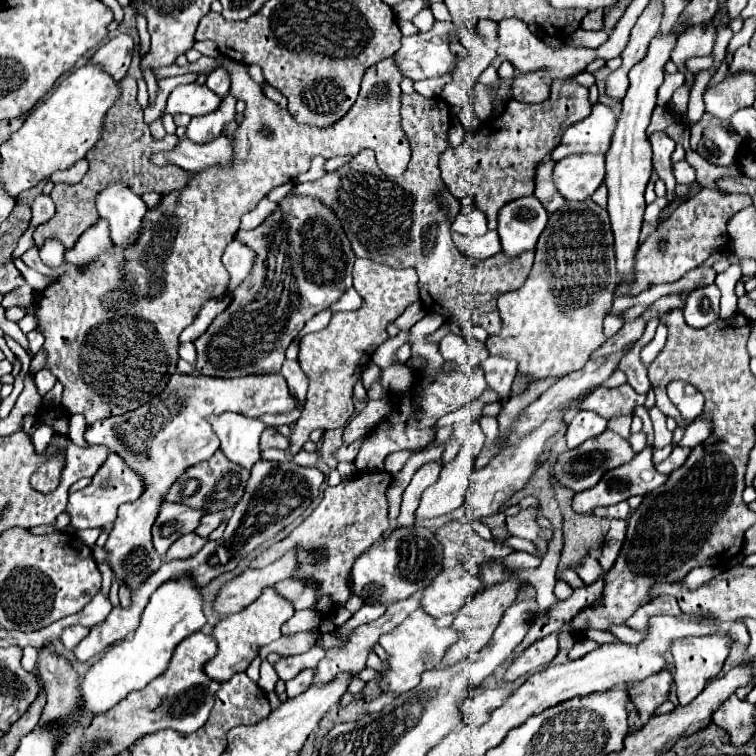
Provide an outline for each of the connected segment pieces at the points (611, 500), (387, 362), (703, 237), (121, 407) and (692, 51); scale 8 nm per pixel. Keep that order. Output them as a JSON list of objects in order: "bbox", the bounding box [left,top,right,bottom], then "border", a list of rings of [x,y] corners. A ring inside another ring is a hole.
[{"bbox":[572,446,666,514],"border":[[[646,446],[628,466],[620,466],[616,470],[610,470],[608,474],[604,474],[604,478],[592,488],[592,490],[586,490],[586,492],[578,492],[574,496],[574,502],[572,502],[572,508],[580,514],[590,514],[594,508],[598,506],[612,506],[612,504],[618,504],[622,500],[628,500],[630,496],[644,496],[648,492],[652,492],[654,488],[658,488],[660,484],[666,482],[666,476],[656,472],[654,464],[652,464],[652,446]]]},{"bbox":[372,330,410,370],"border":[[[404,330],[404,332],[398,332],[398,336],[386,340],[386,342],[384,342],[384,344],[382,344],[374,354],[372,354],[372,362],[374,362],[376,366],[380,366],[382,370],[388,368],[388,366],[398,364],[396,350],[398,350],[406,340],[408,340],[408,336],[410,336],[410,330]]]},{"bbox":[622,188,752,294],"border":[[[702,188],[696,196],[688,198],[684,204],[680,204],[670,214],[668,222],[664,226],[658,226],[656,232],[650,234],[646,238],[646,242],[638,248],[634,282],[632,282],[632,286],[622,286],[622,294],[640,294],[642,290],[646,290],[652,284],[676,282],[688,270],[700,266],[716,246],[726,248],[728,246],[728,232],[726,232],[728,218],[750,204],[752,204],[752,200],[746,194],[722,194],[718,190]],[[660,238],[668,240],[664,254],[658,250]]]},{"bbox":[22,54,411,424],"border":[[[220,54],[216,58],[202,56],[198,62],[190,64],[190,68],[168,66],[156,72],[156,78],[188,74],[188,72],[212,72],[216,68],[224,68],[230,74],[230,96],[244,100],[244,122],[238,126],[232,144],[236,146],[236,162],[232,168],[216,168],[204,170],[192,176],[188,190],[180,194],[170,194],[162,198],[156,210],[148,210],[148,218],[144,218],[144,226],[140,230],[140,238],[136,240],[136,248],[120,254],[116,246],[102,254],[96,264],[92,264],[86,272],[78,272],[72,266],[62,264],[56,270],[48,270],[40,258],[38,248],[32,246],[22,254],[22,262],[45,276],[58,274],[60,278],[36,295],[32,307],[25,307],[27,315],[38,316],[38,328],[44,332],[44,350],[48,354],[48,366],[54,376],[64,384],[62,402],[68,406],[72,414],[82,414],[88,424],[132,412],[140,406],[140,402],[148,402],[164,390],[168,378],[174,374],[174,364],[178,360],[178,336],[180,332],[194,322],[204,302],[212,298],[224,298],[228,294],[230,274],[222,264],[224,248],[236,238],[240,228],[242,214],[254,210],[258,202],[276,186],[282,186],[294,180],[298,174],[310,168],[310,160],[314,156],[334,158],[342,154],[358,154],[364,148],[374,148],[376,160],[384,174],[398,178],[406,172],[410,162],[411,149],[404,132],[400,130],[400,80],[404,74],[400,66],[394,62],[394,56],[388,56],[366,70],[364,86],[358,94],[354,106],[344,114],[336,124],[328,128],[320,128],[314,124],[298,124],[292,114],[270,100],[258,82],[254,82],[248,74],[248,66],[236,60],[230,60]]]},{"bbox":[672,22,716,85],"border":[[[712,22],[694,24],[684,32],[684,36],[678,38],[678,42],[672,50],[672,62],[684,74],[686,84],[693,85],[695,76],[684,68],[684,62],[692,56],[708,56],[712,52],[714,40],[716,40],[716,26]]]}]

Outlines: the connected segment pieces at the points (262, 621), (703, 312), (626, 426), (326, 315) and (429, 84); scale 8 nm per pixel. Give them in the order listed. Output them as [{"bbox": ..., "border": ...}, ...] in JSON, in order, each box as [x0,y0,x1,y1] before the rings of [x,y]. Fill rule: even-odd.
[{"bbox":[206,590,294,682],"border":[[[264,590],[264,594],[256,602],[252,602],[248,608],[222,618],[212,630],[212,636],[218,642],[218,654],[208,662],[206,674],[210,678],[226,682],[234,674],[244,672],[250,666],[250,662],[258,656],[258,650],[262,646],[280,638],[280,628],[282,624],[288,622],[288,618],[292,618],[292,614],[294,614],[292,602],[288,602],[276,590]]]},{"bbox":[684,284,720,328],"border":[[[708,284],[704,288],[694,290],[684,308],[686,324],[692,328],[706,328],[716,322],[720,314],[720,288],[716,284]]]},{"bbox":[608,416,632,438],"border":[[[632,416],[612,418],[612,420],[608,420],[608,428],[610,428],[610,430],[616,430],[620,436],[628,438],[628,436],[630,436],[630,418],[632,418]]]},{"bbox":[298,308,332,338],"border":[[[328,308],[328,310],[322,310],[322,312],[316,314],[316,316],[312,316],[312,318],[306,322],[306,326],[302,328],[302,332],[298,334],[298,338],[306,336],[306,334],[310,334],[310,332],[318,332],[318,330],[326,328],[328,322],[330,322],[330,318],[332,318],[332,310],[330,310],[330,308]]]},{"bbox":[414,76,450,96],"border":[[[440,76],[440,78],[430,78],[430,80],[420,80],[420,82],[414,82],[414,88],[418,94],[422,96],[440,96],[444,84],[448,84],[448,78],[450,76]]]}]

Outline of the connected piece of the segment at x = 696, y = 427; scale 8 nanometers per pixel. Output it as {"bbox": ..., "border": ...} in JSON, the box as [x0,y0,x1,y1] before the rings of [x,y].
{"bbox":[678,420,710,448],"border":[[[698,420],[698,422],[694,422],[692,426],[688,426],[688,428],[684,430],[684,436],[682,436],[682,440],[680,440],[678,444],[680,444],[680,446],[690,446],[690,448],[694,448],[694,446],[698,446],[700,442],[704,442],[708,434],[710,434],[708,422]]]}

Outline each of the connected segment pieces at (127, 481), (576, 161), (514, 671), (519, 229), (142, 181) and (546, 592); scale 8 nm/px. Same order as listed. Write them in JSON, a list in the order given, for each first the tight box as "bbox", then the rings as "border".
[{"bbox":[66,452,146,530],"border":[[[110,452],[106,462],[92,476],[92,482],[84,490],[70,494],[68,506],[66,506],[66,510],[70,512],[70,524],[76,530],[104,528],[106,524],[112,524],[116,520],[118,506],[124,502],[134,502],[136,498],[140,498],[140,494],[144,494],[144,486],[146,486],[144,478],[140,474],[136,474],[136,470],[132,470],[118,454]]]},{"bbox":[554,154,604,200],"border":[[[574,154],[556,162],[554,182],[566,200],[586,200],[604,182],[604,154]]]},{"bbox":[504,634,558,680],"border":[[[550,634],[546,638],[536,640],[528,650],[524,650],[506,670],[504,680],[516,680],[522,674],[528,674],[532,670],[542,668],[544,664],[552,662],[558,654],[558,634]]]},{"bbox":[498,196,548,258],"border":[[[534,196],[508,202],[498,214],[502,252],[510,258],[516,258],[522,252],[534,250],[546,222],[548,212]]]},{"bbox":[34,76,192,250],"border":[[[124,76],[120,84],[122,84],[124,94],[122,94],[120,102],[116,102],[116,110],[112,110],[112,114],[108,114],[108,130],[104,130],[104,138],[86,154],[86,160],[90,164],[86,176],[74,186],[66,186],[66,184],[54,186],[50,196],[56,204],[56,216],[34,230],[34,242],[38,248],[44,246],[46,240],[56,238],[58,242],[62,242],[62,246],[66,250],[70,250],[76,244],[76,240],[90,226],[94,226],[100,220],[100,214],[96,210],[96,196],[112,182],[124,184],[138,196],[142,196],[146,192],[156,192],[160,196],[168,196],[174,190],[184,190],[186,184],[190,182],[192,172],[188,172],[180,166],[174,166],[174,164],[158,166],[152,162],[152,154],[174,150],[182,138],[178,138],[174,134],[174,136],[166,136],[162,140],[154,140],[148,126],[144,124],[142,108],[136,102],[136,94],[138,94],[136,80],[130,76]]]},{"bbox":[524,530,562,614],"border":[[[554,530],[554,538],[550,540],[550,550],[541,559],[540,566],[534,570],[528,570],[528,574],[524,574],[524,582],[530,582],[536,588],[538,612],[544,612],[544,614],[550,606],[554,606],[558,602],[554,596],[554,586],[556,586],[560,550],[562,550],[562,530]]]}]

